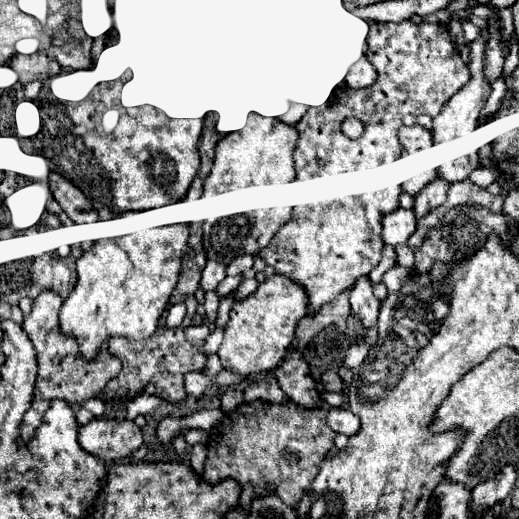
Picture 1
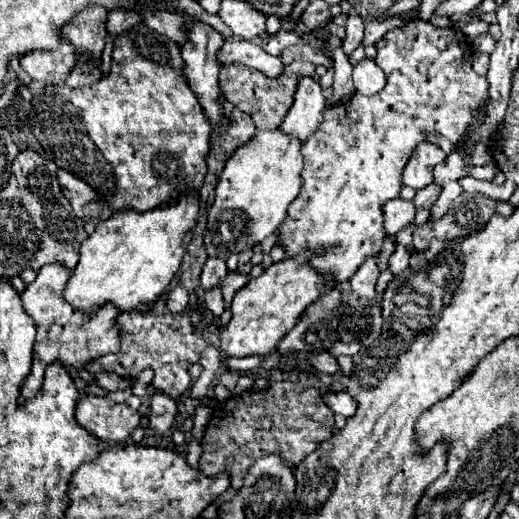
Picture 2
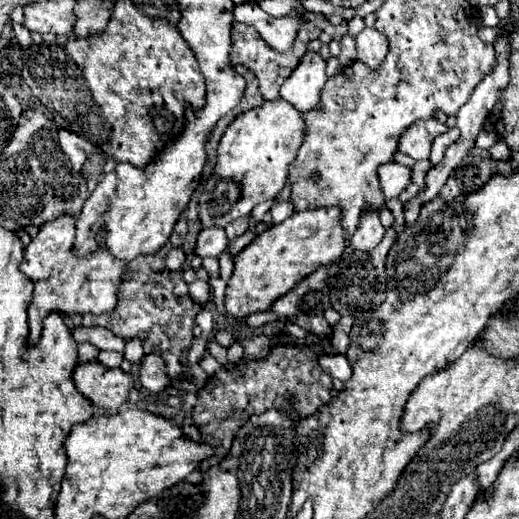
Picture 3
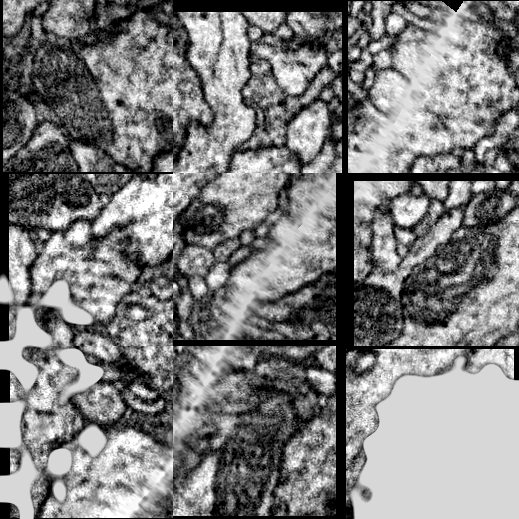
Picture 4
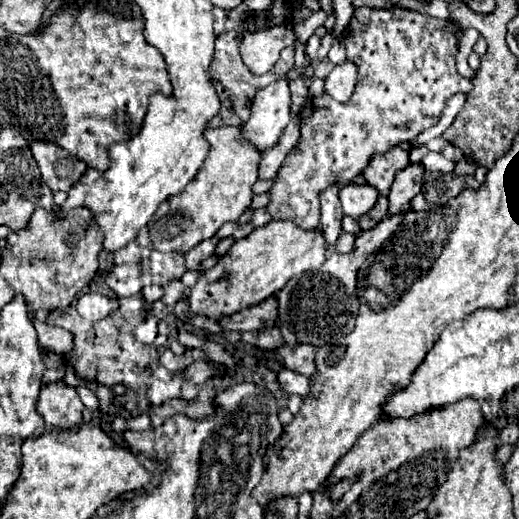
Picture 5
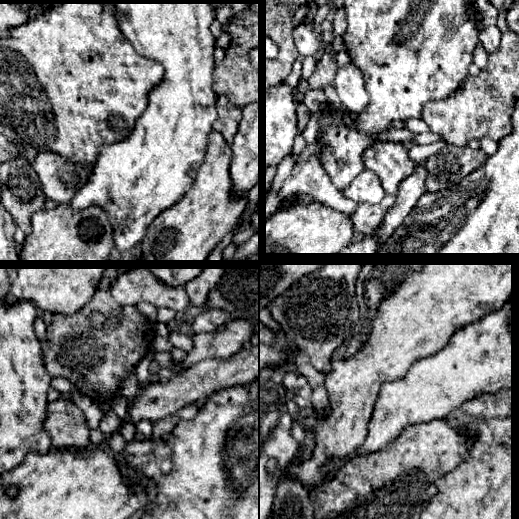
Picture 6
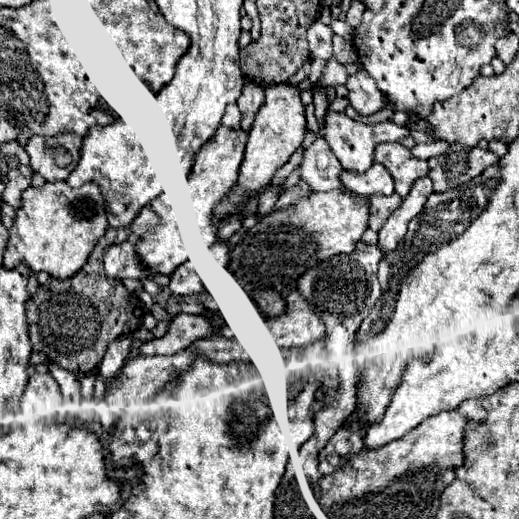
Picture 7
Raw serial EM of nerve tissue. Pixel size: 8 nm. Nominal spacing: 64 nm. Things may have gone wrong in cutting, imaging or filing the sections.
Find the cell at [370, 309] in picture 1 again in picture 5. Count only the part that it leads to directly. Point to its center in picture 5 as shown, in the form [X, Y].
[332, 214]

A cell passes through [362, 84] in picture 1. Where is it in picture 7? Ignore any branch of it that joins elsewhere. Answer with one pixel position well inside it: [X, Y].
[363, 94]

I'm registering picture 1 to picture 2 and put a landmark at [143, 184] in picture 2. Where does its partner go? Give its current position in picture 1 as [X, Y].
[133, 184]

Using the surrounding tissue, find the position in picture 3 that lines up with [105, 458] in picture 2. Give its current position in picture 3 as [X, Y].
[101, 417]

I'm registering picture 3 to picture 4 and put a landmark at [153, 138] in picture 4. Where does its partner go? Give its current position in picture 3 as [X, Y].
[141, 124]

